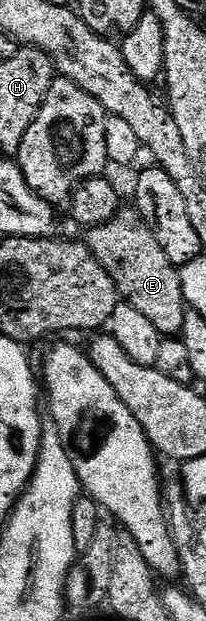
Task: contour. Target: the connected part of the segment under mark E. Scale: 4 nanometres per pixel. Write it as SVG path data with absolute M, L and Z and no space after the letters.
M131 206L120 207L114 220L97 225L86 235L85 243L88 250L95 255L97 262L101 262L101 266L105 266L105 274L109 274L109 278L113 278L120 297L126 303L131 304L133 310L145 314L145 318L149 318L149 322L153 322L153 326L157 326L157 330L164 338L179 336L185 326L185 314L189 311L187 299L181 290L179 268L173 262L169 262L169 258L165 258L165 250L161 250L161 242L157 242L157 238L153 238L153 230L149 230L147 223L139 219L138 211Z

